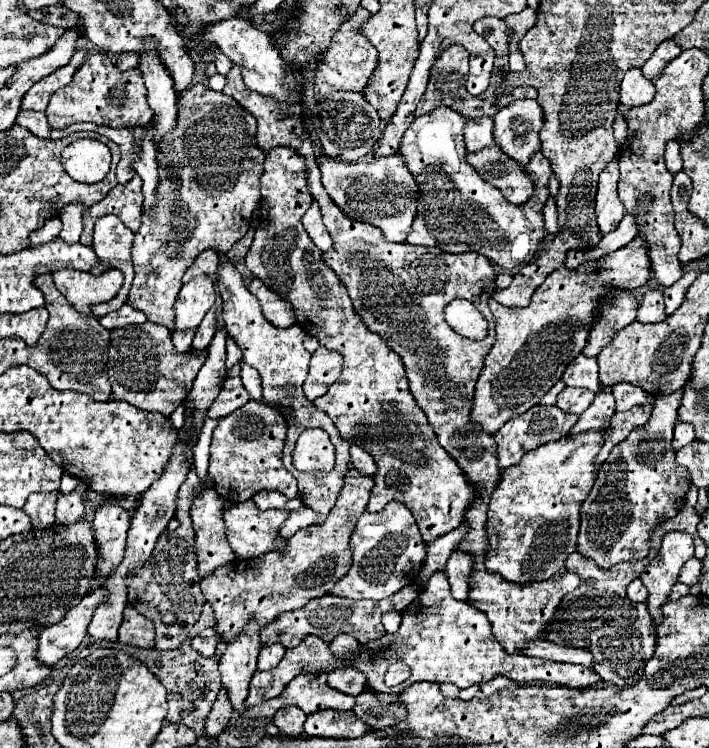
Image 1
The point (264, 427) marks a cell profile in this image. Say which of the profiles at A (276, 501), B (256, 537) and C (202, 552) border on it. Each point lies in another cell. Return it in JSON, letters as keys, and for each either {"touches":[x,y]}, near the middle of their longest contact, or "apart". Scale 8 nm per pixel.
{"A":{"touches":[275,490]},"B":{"touches":[242,501]},"C":{"touches":[217,493]}}

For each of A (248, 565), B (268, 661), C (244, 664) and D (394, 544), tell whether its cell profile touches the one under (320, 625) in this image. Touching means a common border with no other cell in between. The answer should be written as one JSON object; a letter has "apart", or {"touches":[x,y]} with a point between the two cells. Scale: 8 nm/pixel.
{"A":{"touches":[295,609]},"B":{"touches":[275,643]},"C":{"touches":[259,636]},"D":{"touches":[371,599]}}

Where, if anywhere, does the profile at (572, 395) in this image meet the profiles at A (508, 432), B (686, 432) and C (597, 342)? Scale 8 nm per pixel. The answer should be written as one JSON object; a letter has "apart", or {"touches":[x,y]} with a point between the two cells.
{"A":{"touches":[566,411]},"B":"apart","C":"apart"}

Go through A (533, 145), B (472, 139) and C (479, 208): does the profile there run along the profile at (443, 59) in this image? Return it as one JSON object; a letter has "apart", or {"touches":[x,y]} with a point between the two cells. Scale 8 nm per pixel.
{"A":{"touches":[525,98]},"B":{"touches":[479,117]},"C":{"touches":[447,106]}}

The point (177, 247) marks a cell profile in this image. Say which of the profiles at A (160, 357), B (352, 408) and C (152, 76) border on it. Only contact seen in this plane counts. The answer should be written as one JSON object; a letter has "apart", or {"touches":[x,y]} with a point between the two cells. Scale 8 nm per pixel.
{"A":{"touches":[159,324]},"B":{"touches":[259,182]},"C":{"touches":[175,120]}}

